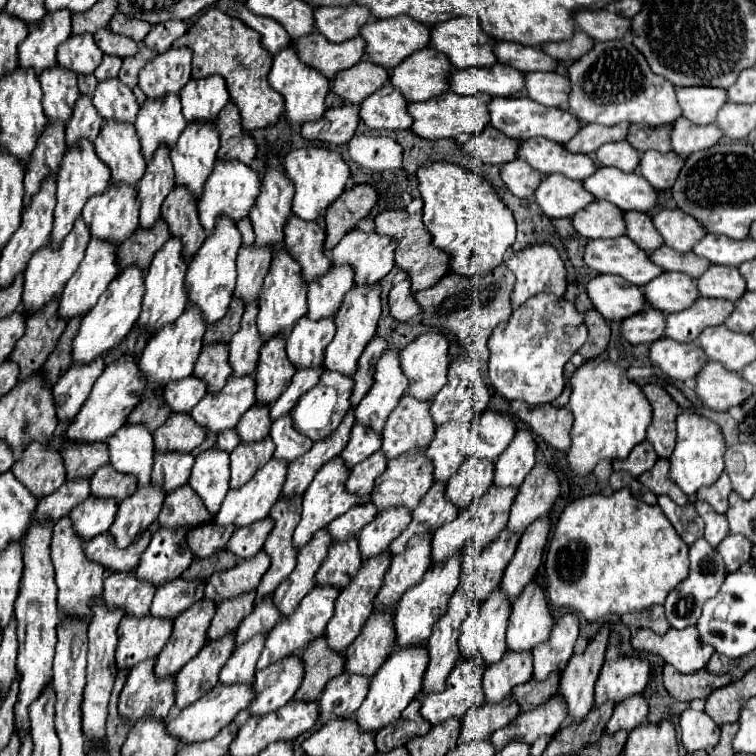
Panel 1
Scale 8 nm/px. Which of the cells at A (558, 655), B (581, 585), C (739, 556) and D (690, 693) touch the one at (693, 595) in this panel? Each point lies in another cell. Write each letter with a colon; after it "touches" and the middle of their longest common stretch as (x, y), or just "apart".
A: apart
B: touches (684, 578)
C: touches (722, 559)
D: apart

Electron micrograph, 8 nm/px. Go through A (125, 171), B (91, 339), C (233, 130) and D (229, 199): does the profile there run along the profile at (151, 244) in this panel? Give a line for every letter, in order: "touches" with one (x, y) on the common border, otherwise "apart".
A: apart
B: touches (134, 264)
C: apart
D: apart

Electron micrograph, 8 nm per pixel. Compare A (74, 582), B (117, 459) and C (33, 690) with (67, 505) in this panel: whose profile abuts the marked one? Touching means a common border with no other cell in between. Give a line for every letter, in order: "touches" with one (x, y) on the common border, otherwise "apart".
A: touches (61, 516)
B: apart
C: touches (45, 517)

